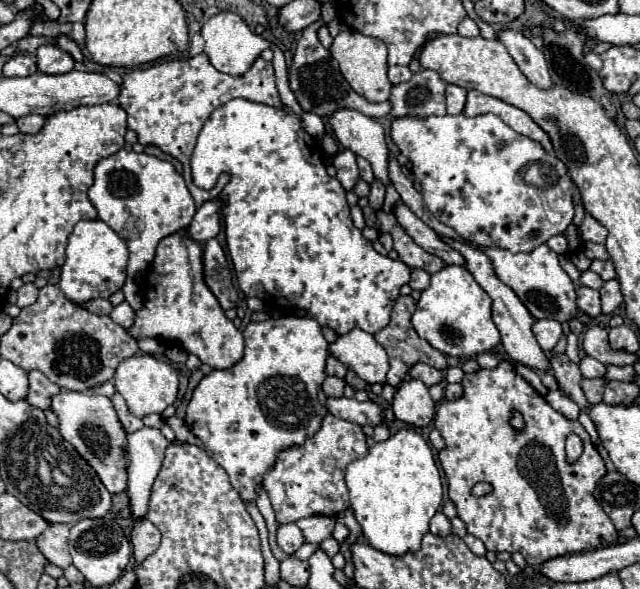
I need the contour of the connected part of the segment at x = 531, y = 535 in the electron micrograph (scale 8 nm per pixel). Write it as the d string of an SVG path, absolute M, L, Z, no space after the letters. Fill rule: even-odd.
M507 360L499 362L499 366L493 370L477 370L473 374L465 374L463 388L465 392L461 398L451 402L443 400L439 404L435 414L435 428L445 440L445 448L439 450L439 462L447 476L449 498L457 506L459 518L465 522L467 532L477 536L491 552L521 552L531 566L541 566L549 558L615 544L619 532L593 498L593 488L607 472L605 462L579 420L567 420L561 412L551 408L529 382L513 372L511 362ZM513 412L523 416L525 424L521 432L509 424ZM569 434L581 434L583 440L583 454L575 464L565 462L565 438ZM483 480L493 484L493 492L477 498L471 494L471 488ZM541 500L549 500L549 514Z

